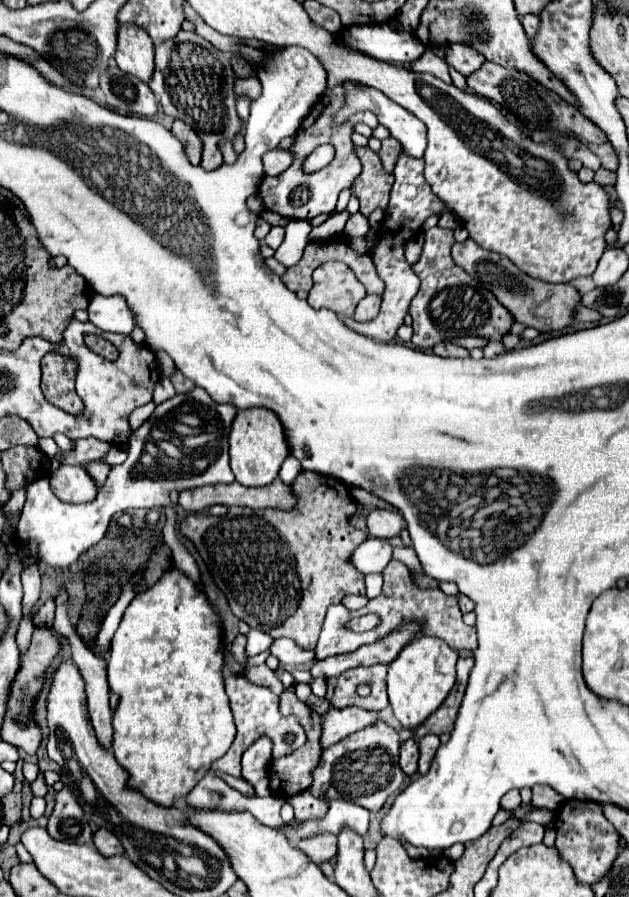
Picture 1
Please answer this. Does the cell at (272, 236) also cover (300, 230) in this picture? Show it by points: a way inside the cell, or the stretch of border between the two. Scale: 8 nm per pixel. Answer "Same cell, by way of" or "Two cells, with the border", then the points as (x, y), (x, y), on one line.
Two cells, with the border (275, 250), (277, 250), (281, 246), (281, 243), (283, 243), (284, 241), (284, 227)

